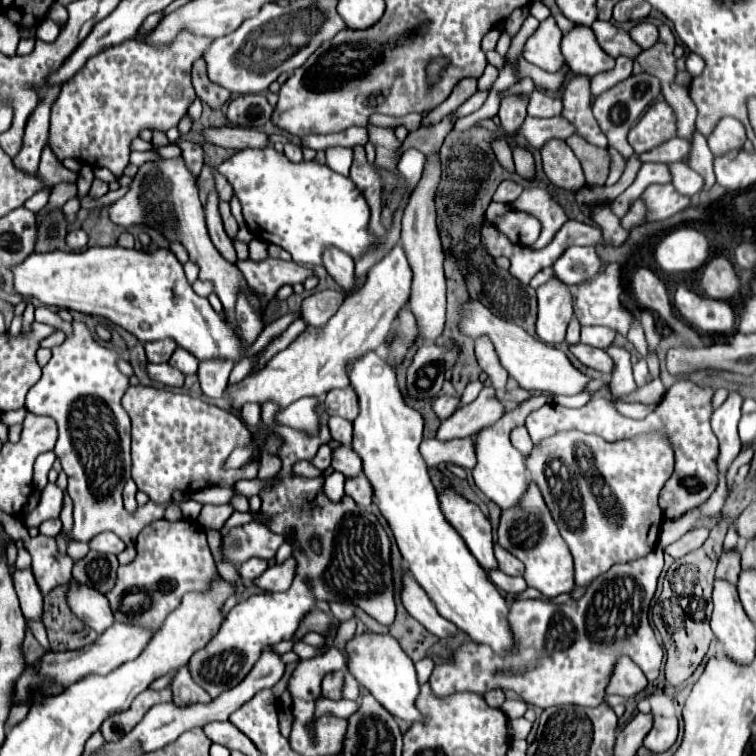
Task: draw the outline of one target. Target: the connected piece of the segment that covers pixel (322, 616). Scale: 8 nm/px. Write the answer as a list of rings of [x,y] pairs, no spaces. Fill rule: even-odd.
[[[311,610],[309,614],[303,616],[303,620],[301,620],[301,624],[299,624],[297,632],[295,632],[295,638],[301,640],[301,638],[303,638],[307,632],[311,632],[311,630],[313,630],[313,632],[319,632],[319,634],[325,634],[331,622],[333,622],[333,618],[327,616],[325,612],[321,612],[321,610]]]

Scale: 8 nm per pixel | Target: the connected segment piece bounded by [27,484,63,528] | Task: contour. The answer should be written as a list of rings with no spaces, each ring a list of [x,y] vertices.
[[[47,484],[41,490],[41,500],[37,508],[27,516],[27,528],[39,526],[41,522],[51,518],[59,518],[61,506],[63,506],[63,492],[55,484]]]

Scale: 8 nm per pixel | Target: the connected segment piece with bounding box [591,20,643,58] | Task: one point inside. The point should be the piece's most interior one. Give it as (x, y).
(615, 41)

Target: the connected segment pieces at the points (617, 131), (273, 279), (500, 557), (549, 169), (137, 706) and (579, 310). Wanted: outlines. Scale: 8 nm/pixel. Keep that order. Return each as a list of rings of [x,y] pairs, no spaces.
[[[645,72],[633,74],[633,76],[625,78],[623,82],[619,82],[617,86],[613,86],[611,90],[597,96],[597,100],[593,104],[593,116],[597,118],[603,134],[609,138],[609,148],[615,148],[625,158],[633,156],[633,148],[627,142],[627,132],[639,120],[643,110],[659,96],[661,96],[661,80],[657,76],[645,74]]]
[[[267,258],[263,262],[237,262],[237,268],[243,272],[247,286],[255,290],[257,296],[261,296],[259,302],[263,304],[267,304],[283,284],[297,284],[305,282],[309,276],[315,276],[313,270],[305,266],[275,258]]]
[[[495,544],[495,558],[499,562],[499,570],[507,576],[523,576],[525,566],[521,560],[517,560],[513,554],[503,550],[499,544]]]
[[[549,140],[541,148],[543,170],[554,185],[567,191],[577,191],[585,185],[583,168],[565,140]]]
[[[169,688],[159,690],[159,692],[145,690],[133,700],[133,704],[125,712],[109,716],[101,726],[105,740],[117,740],[117,738],[121,738],[121,734],[127,734],[129,730],[133,730],[133,726],[145,716],[149,706],[153,706],[157,702],[171,702],[171,690]]]
[[[611,262],[603,274],[577,288],[575,318],[581,322],[581,326],[603,324],[627,336],[633,324],[633,316],[619,302],[621,292],[624,289],[619,282],[619,264]]]

